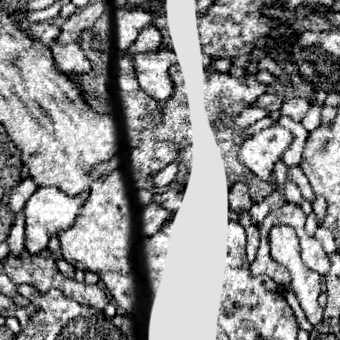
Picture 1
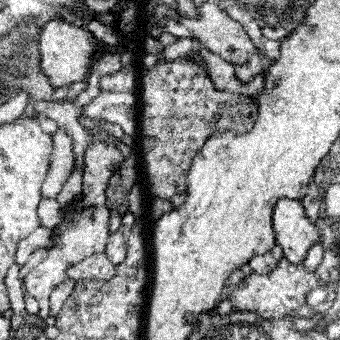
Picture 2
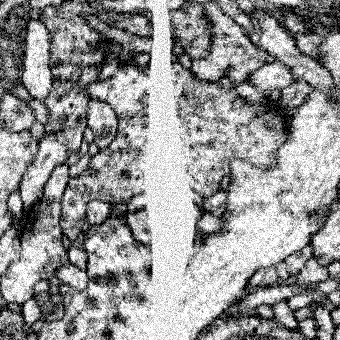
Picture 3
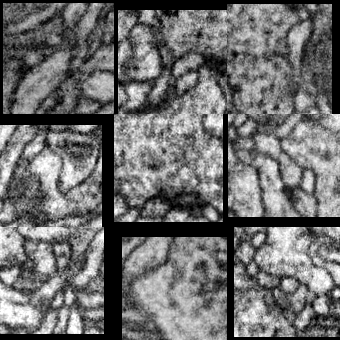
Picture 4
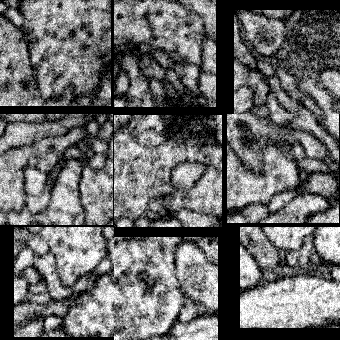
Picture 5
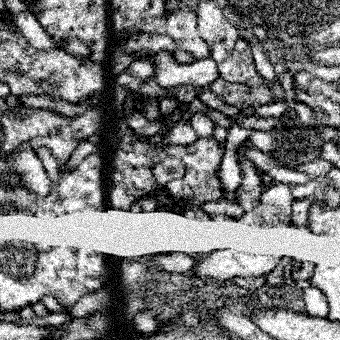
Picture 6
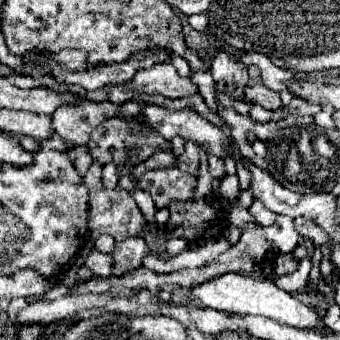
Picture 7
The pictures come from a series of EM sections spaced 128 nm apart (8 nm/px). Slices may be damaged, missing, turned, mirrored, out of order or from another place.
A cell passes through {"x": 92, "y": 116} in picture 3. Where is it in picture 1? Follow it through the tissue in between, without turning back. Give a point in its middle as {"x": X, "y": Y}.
{"x": 270, "y": 101}

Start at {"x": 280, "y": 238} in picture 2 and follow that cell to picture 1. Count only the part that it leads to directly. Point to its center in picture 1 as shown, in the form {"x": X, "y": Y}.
{"x": 48, "y": 214}

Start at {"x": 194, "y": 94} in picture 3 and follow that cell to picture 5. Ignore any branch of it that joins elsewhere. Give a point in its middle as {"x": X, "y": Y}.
{"x": 135, "y": 182}

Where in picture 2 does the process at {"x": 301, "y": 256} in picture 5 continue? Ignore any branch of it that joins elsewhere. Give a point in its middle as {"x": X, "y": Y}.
{"x": 261, "y": 264}

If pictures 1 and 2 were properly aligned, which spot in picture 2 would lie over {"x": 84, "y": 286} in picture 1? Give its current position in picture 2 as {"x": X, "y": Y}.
{"x": 245, "y": 289}

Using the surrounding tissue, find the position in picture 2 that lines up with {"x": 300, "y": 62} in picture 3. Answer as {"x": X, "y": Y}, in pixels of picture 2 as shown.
{"x": 267, "y": 65}

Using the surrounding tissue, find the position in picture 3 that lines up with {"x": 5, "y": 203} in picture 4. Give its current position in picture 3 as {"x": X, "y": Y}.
{"x": 339, "y": 190}

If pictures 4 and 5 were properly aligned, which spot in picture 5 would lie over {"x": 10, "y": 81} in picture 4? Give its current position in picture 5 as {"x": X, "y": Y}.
{"x": 339, "y": 89}

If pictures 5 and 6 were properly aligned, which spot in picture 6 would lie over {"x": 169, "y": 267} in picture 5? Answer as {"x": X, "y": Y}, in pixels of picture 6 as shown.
{"x": 153, "y": 276}

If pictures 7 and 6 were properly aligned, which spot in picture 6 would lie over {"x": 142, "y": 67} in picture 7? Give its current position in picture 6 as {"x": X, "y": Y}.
{"x": 126, "y": 49}

